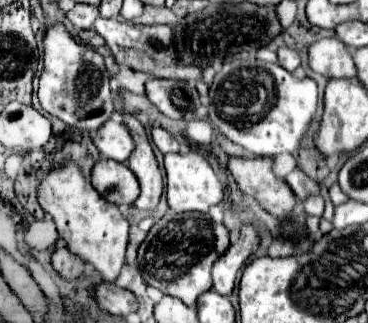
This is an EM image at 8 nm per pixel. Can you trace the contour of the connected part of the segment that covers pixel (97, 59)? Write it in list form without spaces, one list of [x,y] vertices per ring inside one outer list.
[[[54,21],[44,33],[44,71],[40,75],[38,99],[46,113],[86,131],[96,131],[114,111],[104,57],[96,49],[76,43],[60,21]]]

